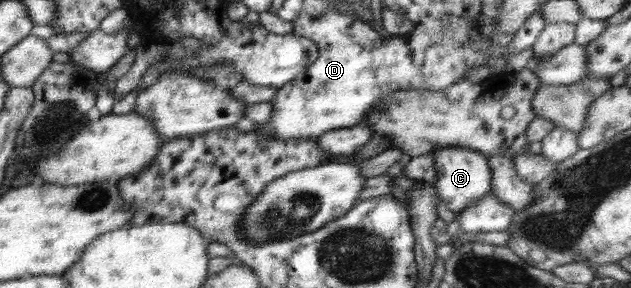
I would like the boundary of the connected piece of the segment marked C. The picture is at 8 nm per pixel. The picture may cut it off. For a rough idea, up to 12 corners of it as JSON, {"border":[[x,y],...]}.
{"border":[[481,152],[430,153],[444,207],[462,213],[492,191]]}

